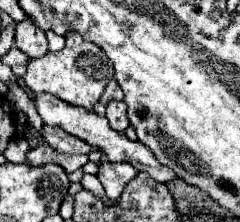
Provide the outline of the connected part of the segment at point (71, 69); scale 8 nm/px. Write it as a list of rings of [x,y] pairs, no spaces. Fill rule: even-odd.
[[[70,32],[64,38],[66,38],[66,46],[60,52],[48,52],[42,58],[28,62],[24,82],[32,90],[32,94],[54,94],[72,106],[82,106],[86,110],[92,110],[98,98],[102,96],[106,84],[114,78],[114,68],[106,52],[98,44],[82,40],[78,32]]]

